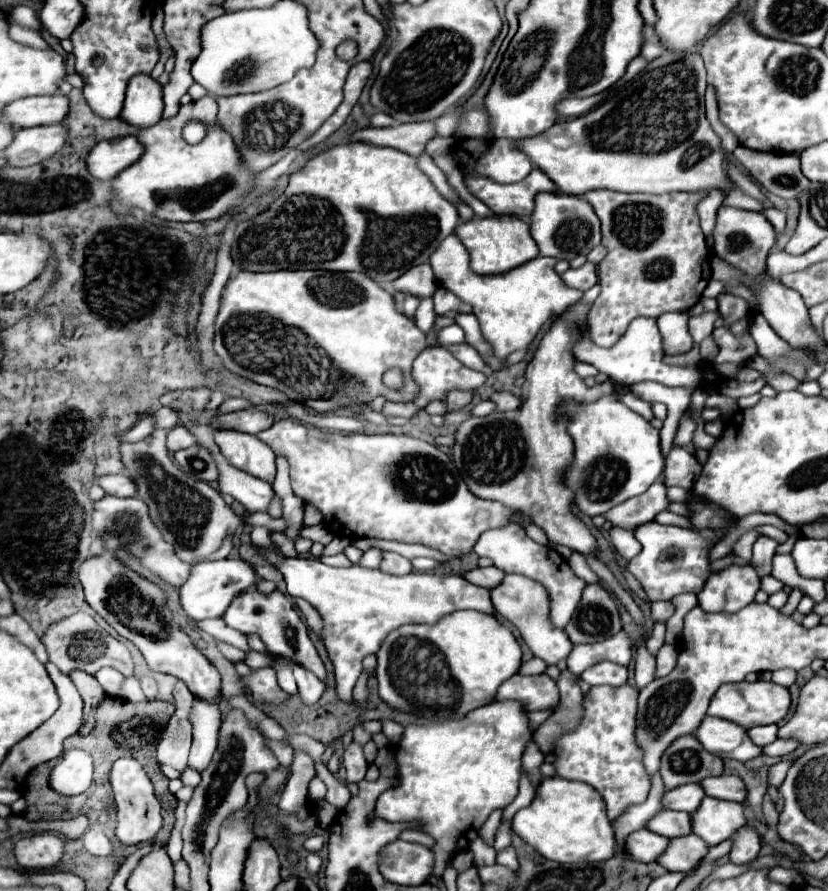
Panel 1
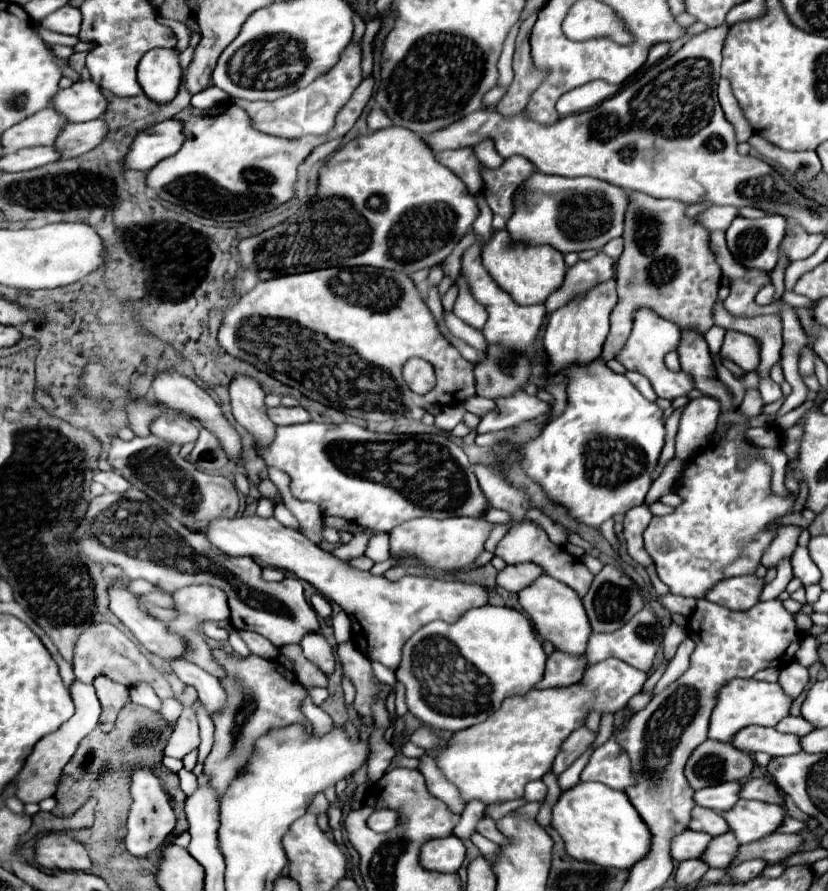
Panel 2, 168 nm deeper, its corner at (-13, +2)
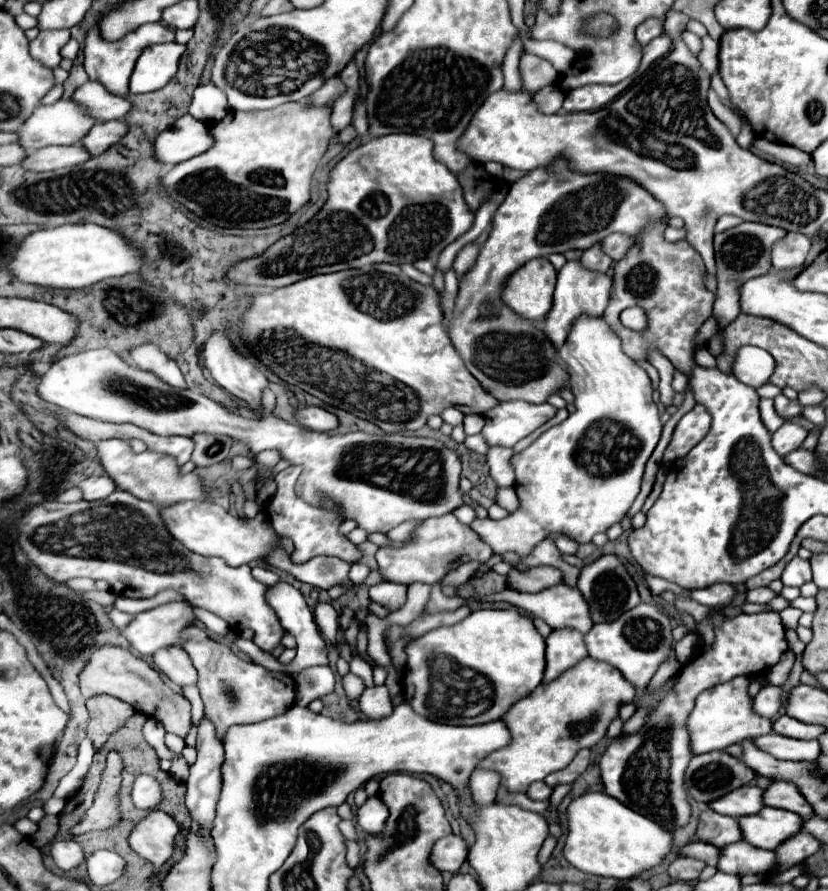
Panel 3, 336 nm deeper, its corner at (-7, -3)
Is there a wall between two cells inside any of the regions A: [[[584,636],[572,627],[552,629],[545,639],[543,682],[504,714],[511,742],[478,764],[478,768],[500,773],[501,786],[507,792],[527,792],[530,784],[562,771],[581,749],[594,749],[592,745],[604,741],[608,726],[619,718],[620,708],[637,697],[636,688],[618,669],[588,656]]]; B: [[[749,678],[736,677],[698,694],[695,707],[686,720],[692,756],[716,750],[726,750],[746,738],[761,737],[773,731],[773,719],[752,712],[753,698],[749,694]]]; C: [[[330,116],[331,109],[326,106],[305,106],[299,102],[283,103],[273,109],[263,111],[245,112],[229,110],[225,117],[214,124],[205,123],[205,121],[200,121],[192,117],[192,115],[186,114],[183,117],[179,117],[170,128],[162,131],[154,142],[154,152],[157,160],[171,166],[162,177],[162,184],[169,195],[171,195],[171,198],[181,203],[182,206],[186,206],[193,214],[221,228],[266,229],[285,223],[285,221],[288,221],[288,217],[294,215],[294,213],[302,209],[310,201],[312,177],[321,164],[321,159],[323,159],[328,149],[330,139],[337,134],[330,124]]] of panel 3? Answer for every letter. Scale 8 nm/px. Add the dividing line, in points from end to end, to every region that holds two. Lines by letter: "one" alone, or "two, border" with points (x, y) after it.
A: two, border (587, 656), (584, 656), (551, 680), (543, 682)
B: one
C: two, border (211, 124), (209, 131), (213, 136), (213, 144), (205, 151), (171, 166)

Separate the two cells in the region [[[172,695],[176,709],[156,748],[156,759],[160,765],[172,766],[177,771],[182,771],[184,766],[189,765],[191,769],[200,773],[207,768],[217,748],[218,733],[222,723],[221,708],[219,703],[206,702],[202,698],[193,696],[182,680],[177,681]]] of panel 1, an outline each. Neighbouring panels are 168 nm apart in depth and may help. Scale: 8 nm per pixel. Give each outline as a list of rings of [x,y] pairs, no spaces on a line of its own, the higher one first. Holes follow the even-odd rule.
[[[178,680],[174,691],[175,713],[163,732],[156,748],[156,759],[160,765],[168,765],[182,771],[188,765],[192,746],[192,724],[189,720],[192,708],[192,692],[182,680]]]
[[[192,697],[189,720],[192,724],[192,746],[188,765],[199,773],[207,768],[218,744],[218,733],[222,723],[219,703],[206,702]]]

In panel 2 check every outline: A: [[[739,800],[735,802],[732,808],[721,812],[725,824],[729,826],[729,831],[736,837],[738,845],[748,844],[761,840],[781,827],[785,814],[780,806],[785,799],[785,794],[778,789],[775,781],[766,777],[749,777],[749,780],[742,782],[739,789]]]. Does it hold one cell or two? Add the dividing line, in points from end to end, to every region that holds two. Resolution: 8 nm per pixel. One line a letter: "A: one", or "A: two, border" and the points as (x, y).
A: two, border (739, 799), (756, 799), (779, 805)

